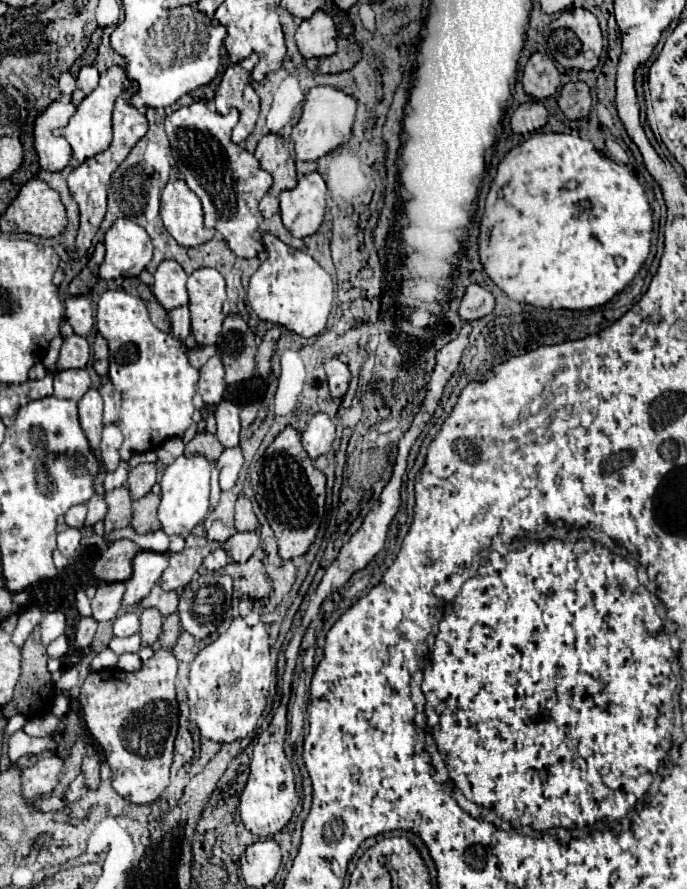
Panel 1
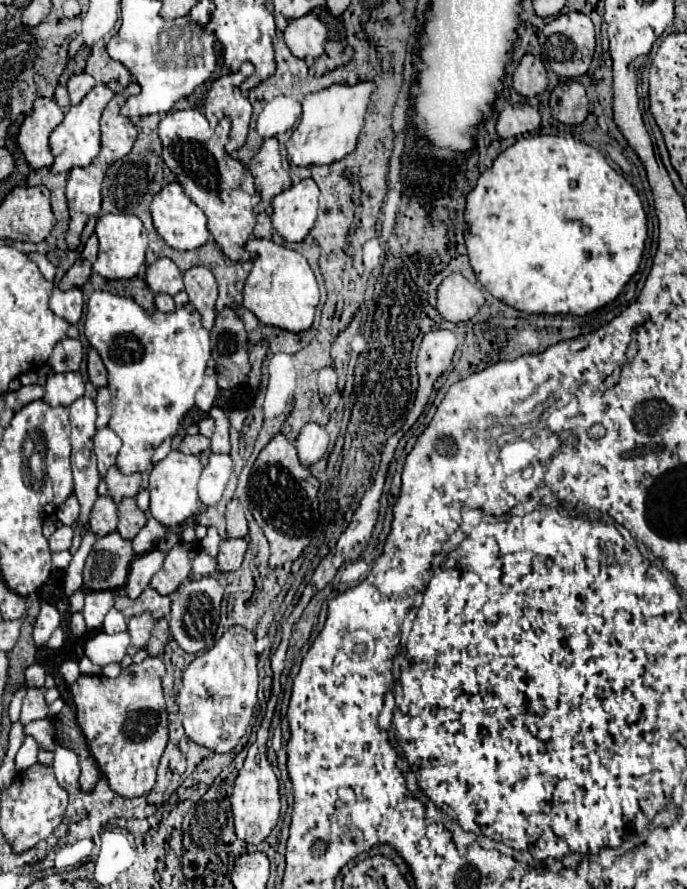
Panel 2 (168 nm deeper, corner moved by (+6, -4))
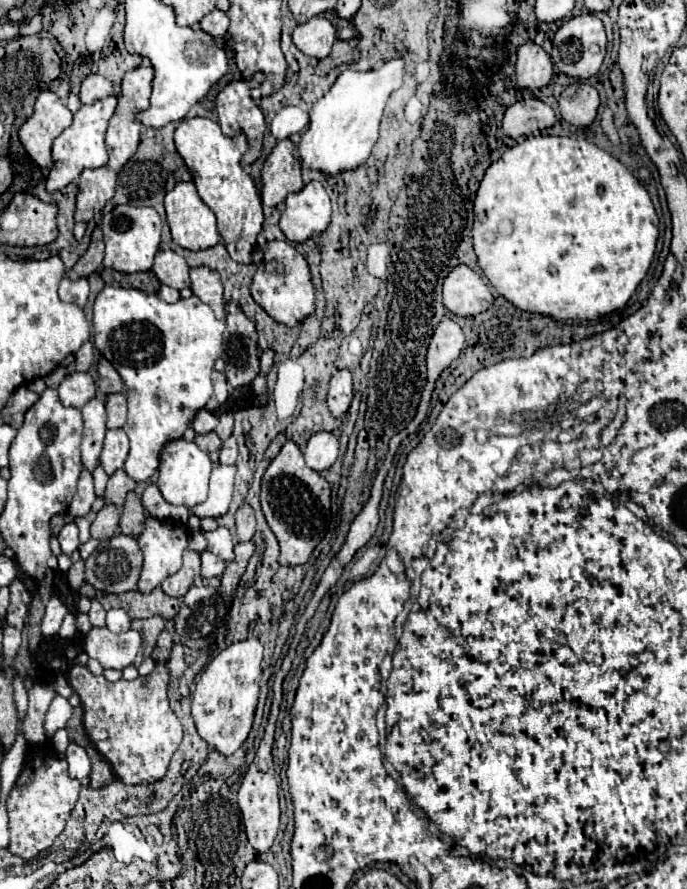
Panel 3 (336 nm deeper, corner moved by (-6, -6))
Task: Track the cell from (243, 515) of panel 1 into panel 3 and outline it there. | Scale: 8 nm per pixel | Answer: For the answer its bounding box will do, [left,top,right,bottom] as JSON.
[237,504,255,542]

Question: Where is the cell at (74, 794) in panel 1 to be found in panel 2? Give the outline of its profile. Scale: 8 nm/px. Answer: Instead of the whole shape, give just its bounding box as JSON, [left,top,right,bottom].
[53,746,79,788]

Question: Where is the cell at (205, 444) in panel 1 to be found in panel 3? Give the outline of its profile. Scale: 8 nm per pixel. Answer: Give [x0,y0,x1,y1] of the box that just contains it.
[195,432,221,462]

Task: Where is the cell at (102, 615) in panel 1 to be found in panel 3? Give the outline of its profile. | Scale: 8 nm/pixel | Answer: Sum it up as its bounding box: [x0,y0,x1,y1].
[89,600,107,626]

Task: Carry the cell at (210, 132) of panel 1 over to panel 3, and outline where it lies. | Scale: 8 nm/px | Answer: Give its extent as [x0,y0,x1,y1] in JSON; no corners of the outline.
[175,118,263,264]

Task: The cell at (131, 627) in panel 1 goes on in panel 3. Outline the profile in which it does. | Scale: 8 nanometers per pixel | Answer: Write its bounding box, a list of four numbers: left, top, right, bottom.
[107,608,131,632]

